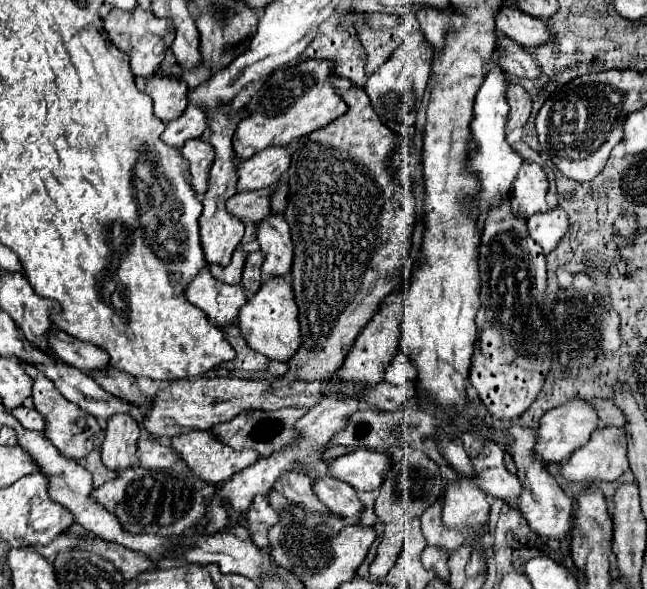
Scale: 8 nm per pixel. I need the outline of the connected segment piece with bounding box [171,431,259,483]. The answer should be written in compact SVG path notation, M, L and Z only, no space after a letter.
M191 431L185 435L177 435L171 439L171 445L179 451L187 467L205 483L223 483L233 473L243 471L245 467L249 467L253 461L259 459L259 453L255 449L233 449L221 443L211 431Z

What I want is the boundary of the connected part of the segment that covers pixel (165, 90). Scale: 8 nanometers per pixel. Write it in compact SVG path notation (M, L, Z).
M153 75L147 79L145 93L153 99L153 113L163 121L171 121L183 115L185 107L189 105L187 101L187 83L179 77L161 77Z

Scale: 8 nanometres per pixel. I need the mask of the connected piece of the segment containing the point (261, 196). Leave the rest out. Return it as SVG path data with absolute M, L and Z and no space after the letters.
M273 187L257 191L239 191L233 199L227 201L227 209L233 211L233 215L243 219L245 223L259 223L271 213L269 199L273 191L275 191Z

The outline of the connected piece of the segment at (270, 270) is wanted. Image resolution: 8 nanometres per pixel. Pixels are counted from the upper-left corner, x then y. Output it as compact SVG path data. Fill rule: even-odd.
M271 213L263 223L259 223L257 241L265 255L261 271L269 277L287 277L293 265L293 243L285 217Z

